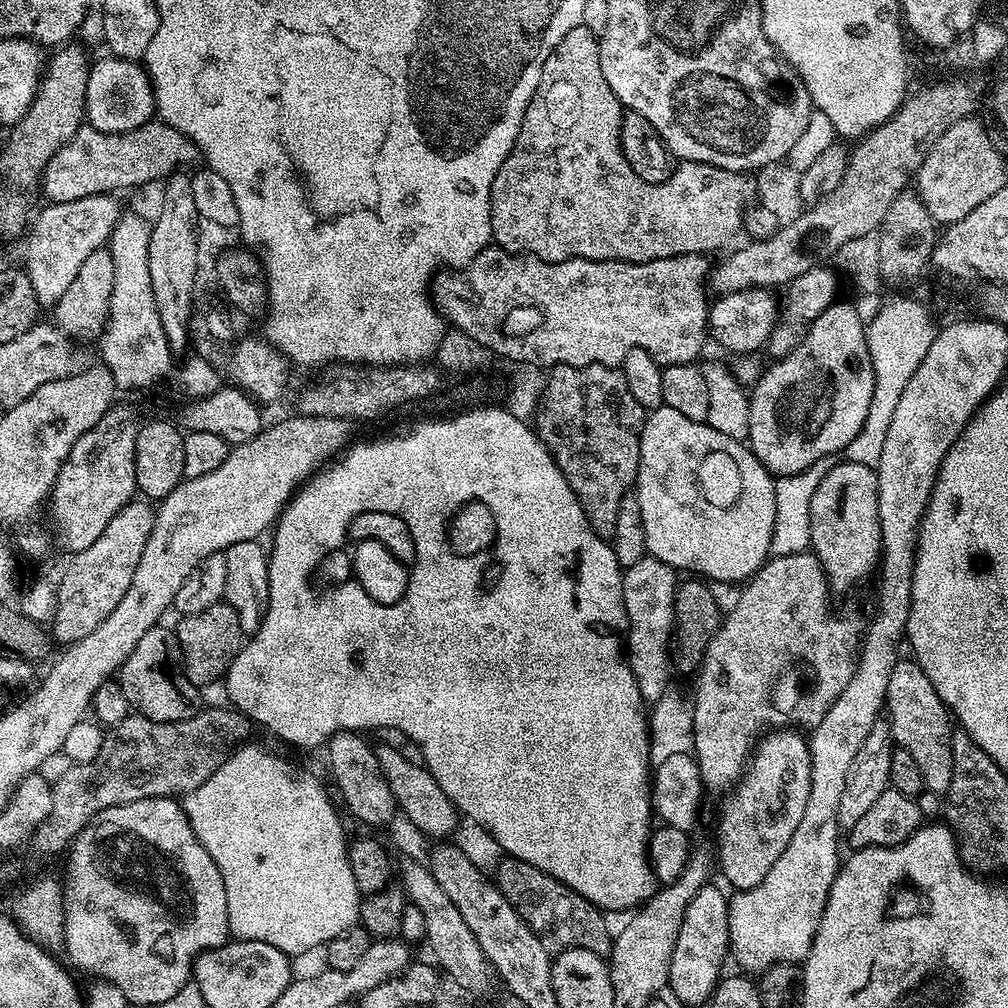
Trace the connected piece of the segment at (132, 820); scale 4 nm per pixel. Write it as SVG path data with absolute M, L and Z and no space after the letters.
M171 796L158 798L142 798L138 802L126 802L118 806L110 806L102 810L88 825L78 833L67 849L68 856L68 884L63 885L64 890L64 943L63 951L68 951L68 956L84 971L89 972L89 977L99 978L118 986L122 994L134 1006L148 1004L155 1006L158 1002L166 1002L166 998L174 998L174 994L181 992L193 979L192 965L196 963L201 952L214 948L221 948L229 943L228 907L226 906L226 886L222 882L222 874L210 858L210 854L200 845L200 840L190 826L188 816L184 812L184 805L179 799Z

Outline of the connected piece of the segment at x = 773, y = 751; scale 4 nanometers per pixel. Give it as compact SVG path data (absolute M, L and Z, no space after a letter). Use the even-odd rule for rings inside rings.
M796 730L769 731L755 745L746 775L724 804L724 813L720 816L718 868L724 871L733 889L758 886L786 850L794 830L798 830L798 822L802 822L810 794L810 754L808 740L799 735L803 736Z

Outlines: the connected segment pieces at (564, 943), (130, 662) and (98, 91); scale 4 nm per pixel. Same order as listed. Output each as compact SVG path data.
M504 858L496 868L494 883L521 918L536 931L542 946L546 946L549 953L559 954L565 948L585 948L603 957L611 953L614 936L611 931L608 933L605 913L550 874L530 866L524 860Z
M157 626L142 634L138 646L130 650L126 662L120 667L118 679L129 705L139 715L150 718L154 722L177 724L201 711L201 689L192 684L190 678L186 678L175 631L171 627L164 627Z
M105 57L89 67L85 100L87 123L103 133L126 133L147 124L156 114L156 100L147 69L137 61Z

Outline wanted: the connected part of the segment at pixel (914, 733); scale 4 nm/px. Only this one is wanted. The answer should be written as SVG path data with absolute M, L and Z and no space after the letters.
M897 659L888 679L886 720L891 727L895 747L906 750L906 754L914 758L914 766L918 766L918 774L922 774L925 789L929 793L932 791L946 794L950 790L952 773L954 724L950 719L948 707L938 698L930 678L926 678L915 659L907 659Z

